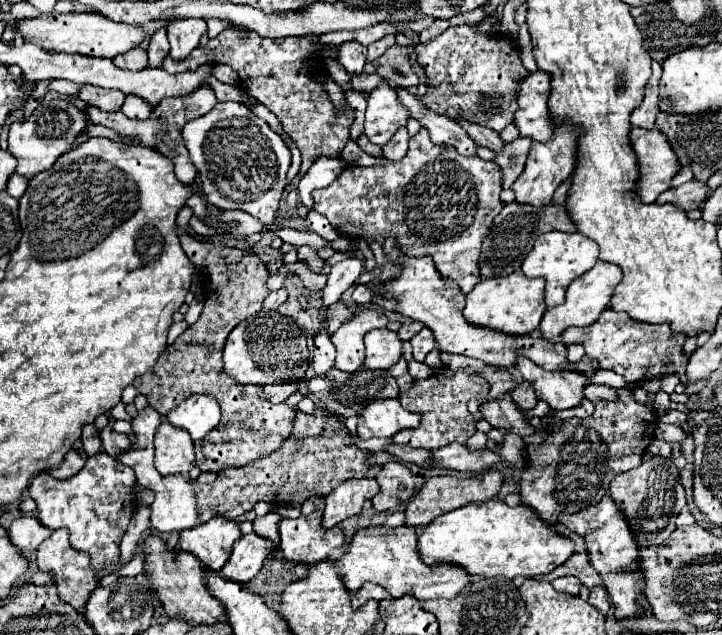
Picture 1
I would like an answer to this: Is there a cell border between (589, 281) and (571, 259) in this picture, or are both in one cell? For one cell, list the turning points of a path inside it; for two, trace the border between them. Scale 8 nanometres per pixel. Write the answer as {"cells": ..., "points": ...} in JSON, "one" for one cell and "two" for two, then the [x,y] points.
{"cells":"two","points":[[547,308],[555,308],[563,304],[568,286],[576,278],[582,276],[584,272],[591,270],[596,265],[596,262],[599,262],[601,259]]}

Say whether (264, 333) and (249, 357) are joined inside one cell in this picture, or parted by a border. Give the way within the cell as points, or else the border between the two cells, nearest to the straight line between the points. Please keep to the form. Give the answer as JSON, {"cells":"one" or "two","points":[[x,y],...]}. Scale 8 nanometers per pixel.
{"cells":"one","points":[[261,346]]}

